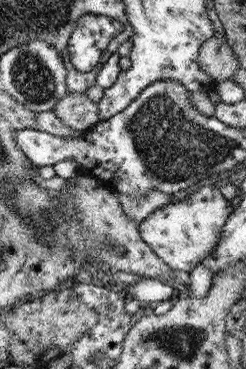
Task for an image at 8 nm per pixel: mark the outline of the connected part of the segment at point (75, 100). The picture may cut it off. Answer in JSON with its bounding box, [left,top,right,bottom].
[52,92,98,133]

